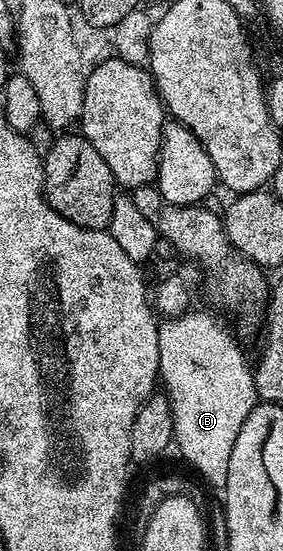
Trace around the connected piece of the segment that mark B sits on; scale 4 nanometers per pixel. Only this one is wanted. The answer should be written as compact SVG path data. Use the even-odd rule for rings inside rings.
M188 310L170 322L159 324L157 354L159 355L159 380L167 389L165 395L171 404L174 447L199 471L199 476L215 490L222 490L229 478L229 454L233 454L233 442L245 423L245 418L255 408L255 373L252 365L247 365L247 356L235 336L214 316L216 313Z

